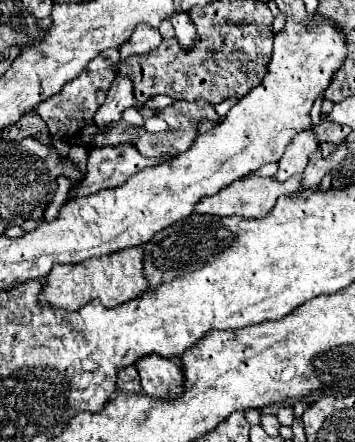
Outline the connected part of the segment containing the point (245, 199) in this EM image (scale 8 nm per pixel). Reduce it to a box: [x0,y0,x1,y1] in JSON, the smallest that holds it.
[196,176,302,218]

